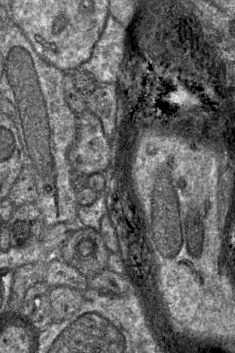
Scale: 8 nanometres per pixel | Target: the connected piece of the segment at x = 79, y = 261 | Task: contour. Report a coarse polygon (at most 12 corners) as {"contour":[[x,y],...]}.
{"contour":[[81,227],[53,255],[85,277],[107,268],[100,232]]}

